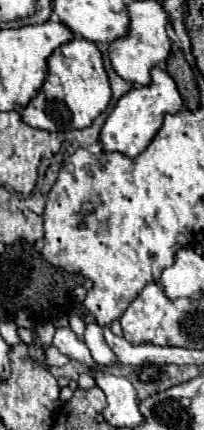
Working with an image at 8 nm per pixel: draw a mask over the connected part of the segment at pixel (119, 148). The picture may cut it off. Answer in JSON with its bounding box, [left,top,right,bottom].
[100,66,184,158]

